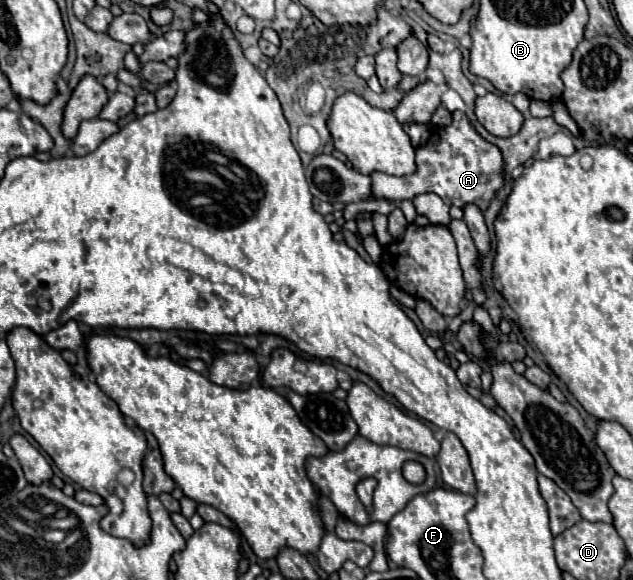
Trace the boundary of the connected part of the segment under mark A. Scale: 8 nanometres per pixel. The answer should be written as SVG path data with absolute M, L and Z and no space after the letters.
M463 111L453 113L453 121L447 127L441 127L431 133L429 141L415 151L415 173L393 177L387 173L373 171L371 177L371 197L373 199L391 199L403 201L413 199L419 193L437 193L447 205L465 207L465 203L477 203L481 211L487 209L489 201L495 197L495 191L503 185L503 157L501 151L487 143L469 123Z

